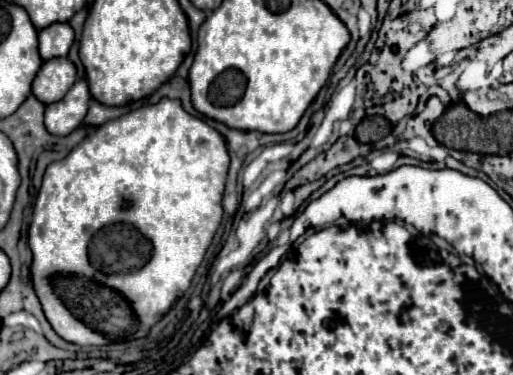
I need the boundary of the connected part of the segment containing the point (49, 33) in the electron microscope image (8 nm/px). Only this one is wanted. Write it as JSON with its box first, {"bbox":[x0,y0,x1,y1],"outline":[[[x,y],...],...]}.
{"bbox":[38,23,74,61],"outline":[[[52,23],[52,27],[44,27],[44,31],[38,31],[40,57],[44,61],[54,57],[66,57],[72,41],[74,31],[68,23]]]}

